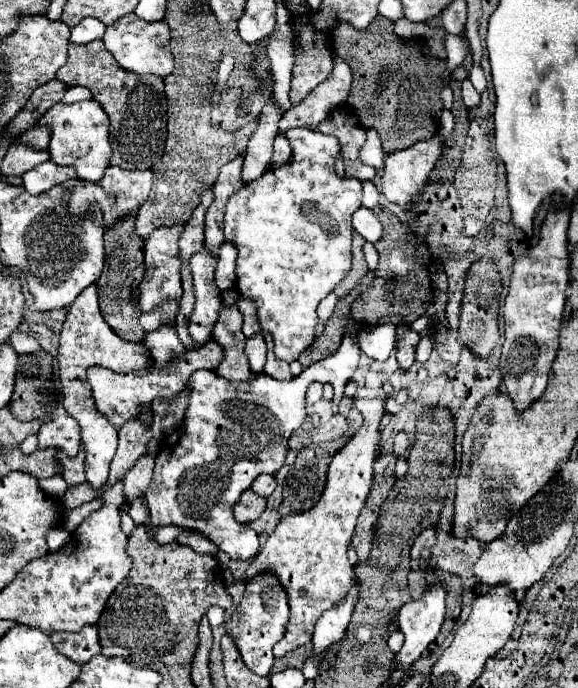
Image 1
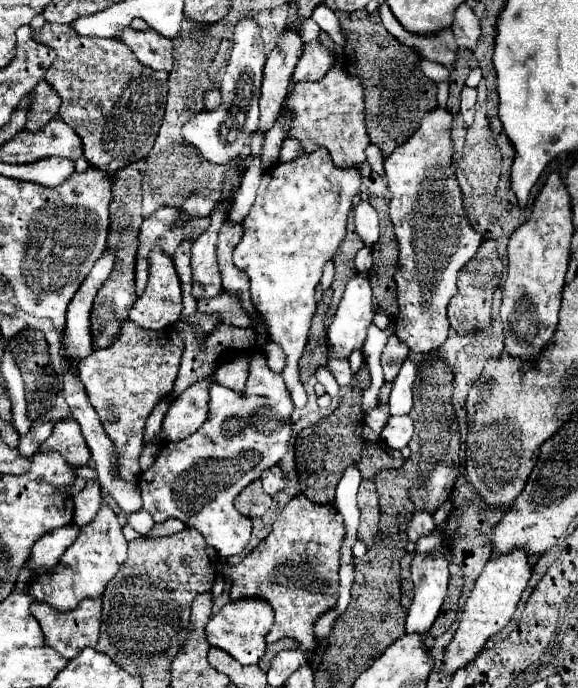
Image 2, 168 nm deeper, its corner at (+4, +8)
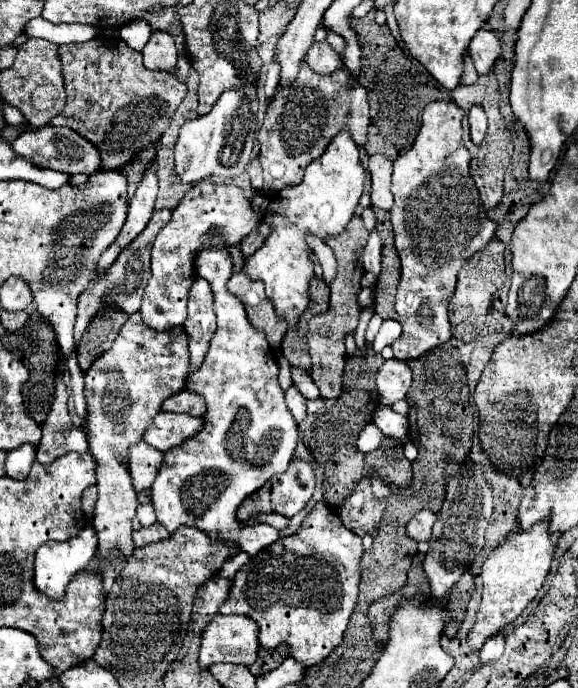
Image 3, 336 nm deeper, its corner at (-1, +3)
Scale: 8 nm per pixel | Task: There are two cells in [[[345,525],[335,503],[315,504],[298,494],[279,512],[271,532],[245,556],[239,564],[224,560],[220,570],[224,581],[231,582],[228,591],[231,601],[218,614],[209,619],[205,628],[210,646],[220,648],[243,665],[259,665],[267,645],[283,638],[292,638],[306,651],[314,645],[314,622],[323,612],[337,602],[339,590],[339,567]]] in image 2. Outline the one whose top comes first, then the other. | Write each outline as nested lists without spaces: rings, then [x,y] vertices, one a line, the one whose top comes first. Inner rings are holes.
[[[298,494],[279,512],[273,522],[271,532],[245,556],[239,564],[231,564],[224,560],[220,570],[224,581],[231,582],[228,591],[231,601],[239,599],[265,599],[273,608],[274,623],[267,633],[267,645],[275,644],[283,638],[292,638],[300,645],[300,650],[306,651],[314,645],[314,622],[323,612],[337,602],[339,590],[339,567],[341,547],[344,541],[345,525],[341,512],[335,503],[315,504]]]
[[[239,599],[229,601],[218,614],[209,619],[205,628],[206,640],[210,646],[220,648],[243,665],[259,665],[267,647],[266,637],[274,623],[273,608],[267,600]]]

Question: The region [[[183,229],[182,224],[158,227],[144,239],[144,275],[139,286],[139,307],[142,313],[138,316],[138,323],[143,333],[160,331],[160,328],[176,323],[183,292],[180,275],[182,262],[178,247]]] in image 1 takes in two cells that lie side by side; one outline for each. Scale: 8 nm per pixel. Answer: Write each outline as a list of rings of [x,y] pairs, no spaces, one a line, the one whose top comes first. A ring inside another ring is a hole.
[[[179,224],[169,227],[158,227],[153,230],[147,239],[144,239],[144,275],[139,286],[139,307],[142,312],[155,309],[162,301],[176,298],[181,299],[183,287],[181,283],[180,250],[178,240],[183,233],[184,225]]]
[[[176,298],[164,300],[149,312],[142,312],[138,316],[138,323],[143,333],[160,331],[160,328],[173,326],[176,323],[178,312],[180,311],[180,301]]]

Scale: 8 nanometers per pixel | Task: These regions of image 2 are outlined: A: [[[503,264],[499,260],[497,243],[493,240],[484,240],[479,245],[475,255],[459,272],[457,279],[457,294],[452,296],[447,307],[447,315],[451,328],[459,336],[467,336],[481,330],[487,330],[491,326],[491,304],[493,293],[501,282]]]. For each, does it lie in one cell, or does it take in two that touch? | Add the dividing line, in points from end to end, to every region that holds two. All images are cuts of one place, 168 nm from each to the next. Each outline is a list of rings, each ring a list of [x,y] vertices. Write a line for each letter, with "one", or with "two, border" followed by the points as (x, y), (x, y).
A: one

